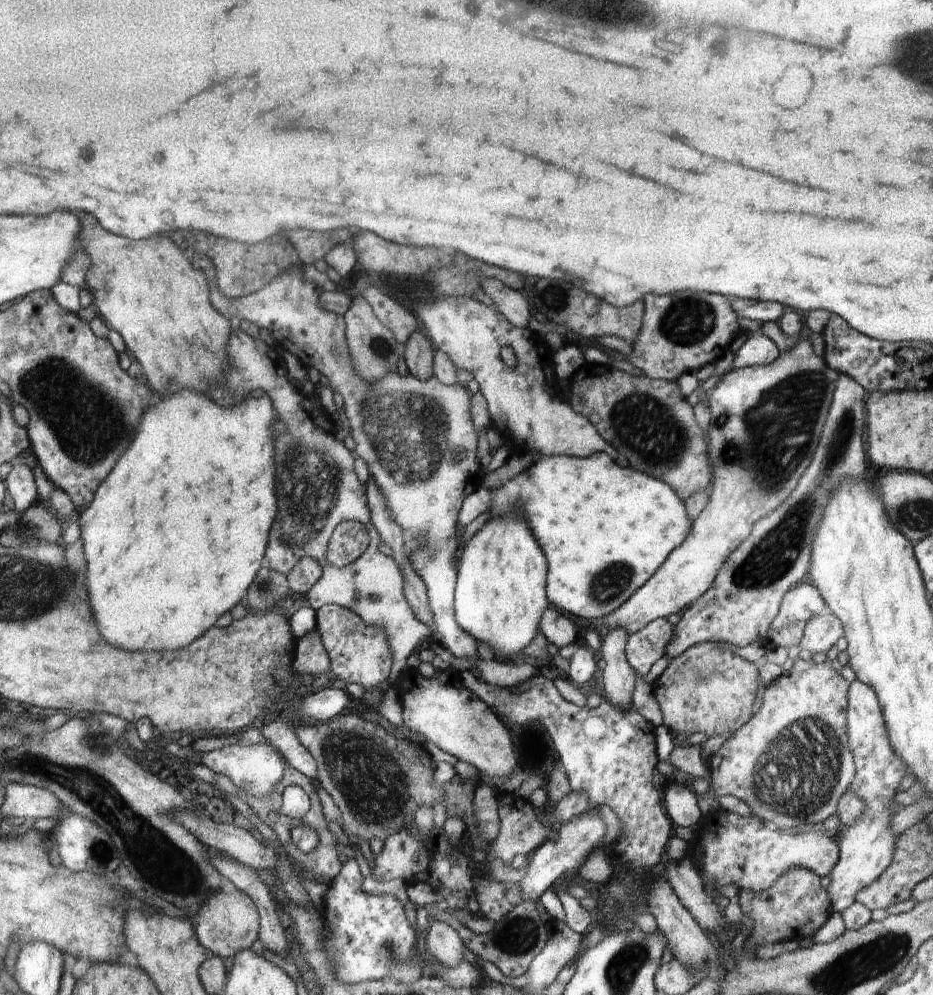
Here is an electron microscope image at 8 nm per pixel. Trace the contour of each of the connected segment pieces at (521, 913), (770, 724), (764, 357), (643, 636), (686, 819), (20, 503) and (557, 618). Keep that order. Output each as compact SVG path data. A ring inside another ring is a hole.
M525 900L514 906L505 917L493 922L492 930L486 932L486 934L475 933L470 928L466 928L466 925L462 924L460 920L456 920L450 912L445 912L444 905L437 905L428 908L428 910L430 919L435 918L450 924L457 931L461 942L470 952L473 952L479 959L495 964L498 970L507 978L518 978L524 975L524 972L528 970L528 966L531 966L532 958L536 958L545 949L544 944L549 941L549 938L546 938L546 924L540 920L540 914L538 914L533 900Z
M801 655L794 660L789 672L766 685L760 710L709 757L707 767L716 797L732 795L738 798L750 808L754 817L780 831L795 831L802 825L818 824L837 813L838 802L854 779L855 764L846 734L849 682L831 663L828 660L816 664Z
M753 333L738 350L732 362L733 369L742 369L745 367L768 366L777 361L780 357L780 348L761 333Z
M666 618L650 622L645 629L630 633L626 642L626 659L630 667L641 676L648 674L664 648L674 640L674 625Z
M669 779L665 785L666 814L673 820L675 827L696 828L702 821L698 800L692 790Z
M25 461L16 464L6 477L6 488L11 497L10 506L16 512L24 512L26 508L38 501L38 492L30 463Z
M555 607L546 608L540 630L549 642L555 644L559 649L572 645L577 640L574 624L568 620L568 616L557 612Z

